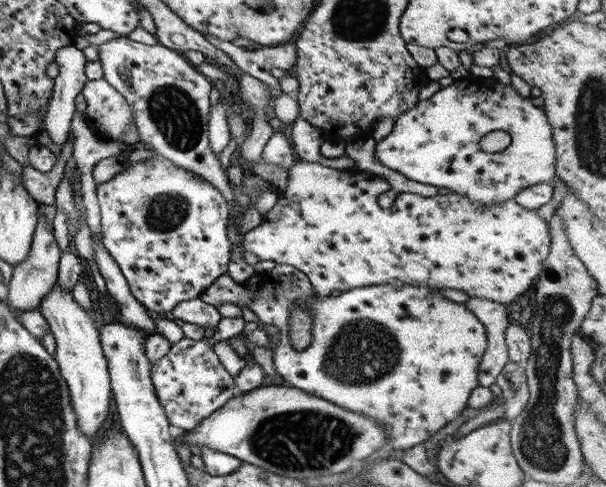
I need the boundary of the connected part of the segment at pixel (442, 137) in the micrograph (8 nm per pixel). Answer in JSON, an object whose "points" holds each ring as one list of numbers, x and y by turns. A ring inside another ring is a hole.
{"points":[[463,77,458,80,454,80,451,85,440,88,438,92,434,93,432,97,425,101,417,101,416,105,412,109,401,113,393,120,393,126,391,131,380,142,375,143,373,152,374,159,382,166,392,169,392,171,398,171,408,179,412,181,418,181,418,183,424,183,424,185,434,185,434,187,445,187,450,193,457,193,467,197,475,205,496,205,497,203,504,203,519,192,519,189,524,189,529,185,536,185,537,183,549,183,555,178,555,155,554,155,554,142,552,139,552,132,550,124,547,122,546,114,541,108,538,108,530,102,531,98,520,97,516,93,514,87,508,87,508,85,498,85,494,77,482,78,482,77],[489,131,505,131,510,136,510,143,503,151,498,153,484,153,482,149,478,147,479,139,486,135]]}

